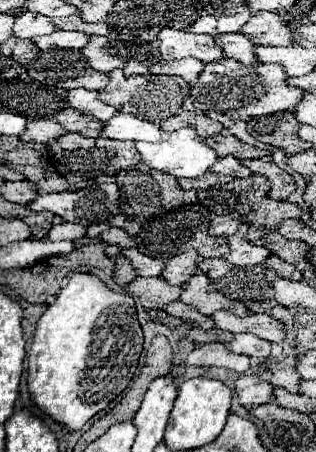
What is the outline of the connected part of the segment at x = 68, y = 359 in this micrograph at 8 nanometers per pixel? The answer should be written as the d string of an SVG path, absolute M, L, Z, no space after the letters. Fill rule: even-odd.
M75 272L67 286L59 290L59 298L45 310L37 322L33 346L27 358L27 388L37 408L51 416L69 432L79 432L95 414L103 412L135 376L143 350L143 332L137 322L133 296L111 292L99 278Z

